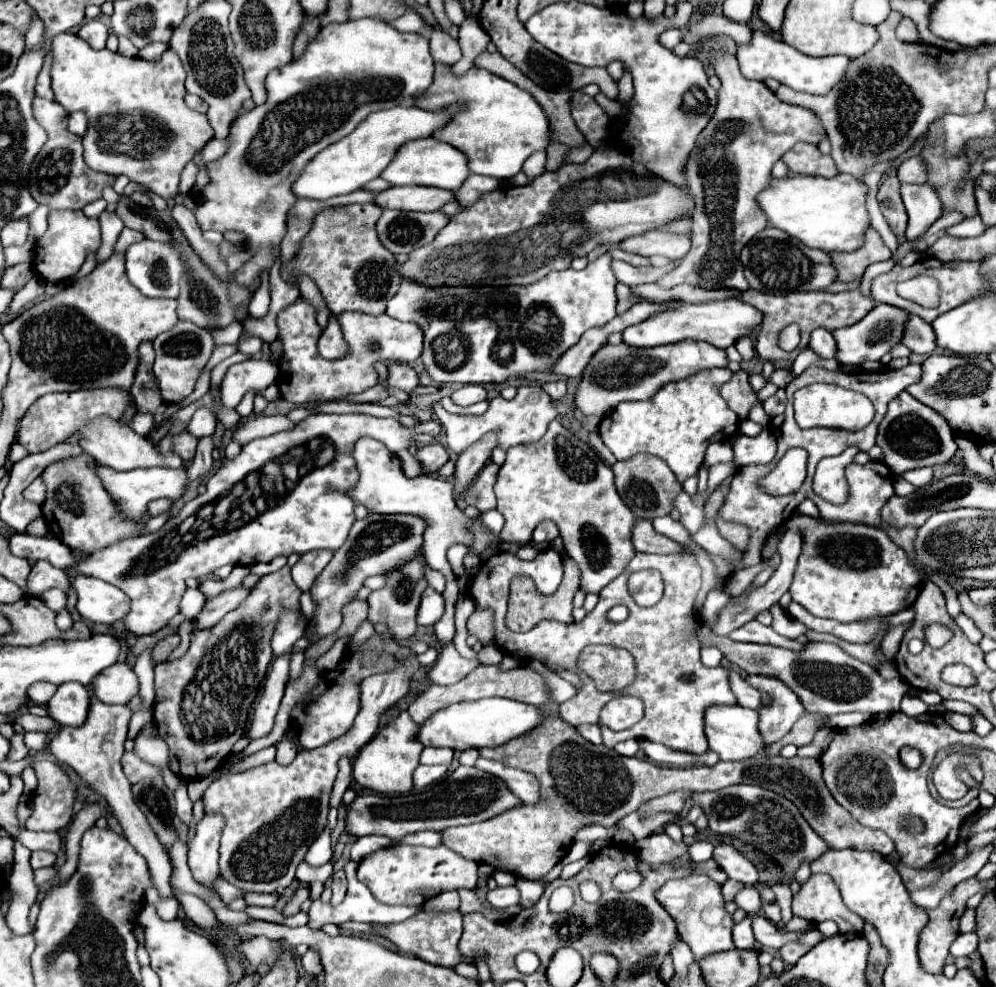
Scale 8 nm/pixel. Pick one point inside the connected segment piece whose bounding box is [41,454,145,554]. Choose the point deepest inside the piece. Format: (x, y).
(78, 510)

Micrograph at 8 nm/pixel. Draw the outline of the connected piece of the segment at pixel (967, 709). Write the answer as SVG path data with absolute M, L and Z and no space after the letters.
M943 700L942 704L945 706L947 711L957 712L969 716L977 714L977 712L979 712L975 706L963 701Z

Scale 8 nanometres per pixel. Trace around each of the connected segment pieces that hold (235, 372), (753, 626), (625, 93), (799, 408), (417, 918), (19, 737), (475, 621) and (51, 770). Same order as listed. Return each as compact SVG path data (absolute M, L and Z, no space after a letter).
M249 358L233 364L221 382L221 400L227 408L235 408L249 392L263 392L277 380L279 366L265 358Z
M747 622L745 626L737 628L735 632L731 632L729 636L735 642L751 642L751 644L769 644L769 646L779 646L779 648L787 648L787 650L805 650L807 644L801 644L797 640L789 640L779 636L771 626L763 626L761 622Z
M625 70L623 78L619 80L619 100L627 102L633 96L633 82L631 82L631 74Z
M811 384L795 392L795 420L801 428L849 428L859 430L873 420L873 404L865 394L835 384Z
M417 912L415 916L407 918L405 922L399 922L399 924L387 924L387 926L381 926L381 924L379 924L379 926L377 926L377 932L379 932L381 936L389 938L393 944L397 944L403 952L413 954L413 956L417 956L417 958L421 958L421 960L425 960L425 962L439 964L439 966L449 966L449 968L453 968L453 966L457 966L457 964L461 964L461 962L471 964L471 962L467 962L467 958L463 958L463 954L459 954L459 948L457 948L459 938L461 938L461 932L463 932L463 922L461 922L461 914L459 914L459 912L447 912L447 914Z
M15 732L15 736L11 738L11 752L7 760L23 760L29 754L25 742L23 742L23 732Z
M475 610L473 616L467 622L469 634L475 634L479 642L483 644L493 644L493 614L491 610Z
M51 760L33 762L33 770L39 778L39 786L31 796L33 814L27 818L27 830L63 830L73 818L75 784L69 776Z

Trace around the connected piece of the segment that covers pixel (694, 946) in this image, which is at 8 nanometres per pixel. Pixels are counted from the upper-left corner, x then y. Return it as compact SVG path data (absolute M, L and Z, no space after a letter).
M691 874L687 878L669 880L657 890L655 898L677 922L677 930L679 930L683 942L687 942L687 946L691 948L695 962L703 960L707 954L717 954L717 952L735 948L733 940L731 940L731 930L733 930L735 922L733 922L731 914L725 910L721 886L717 882L713 882L711 878L707 878L703 874Z

